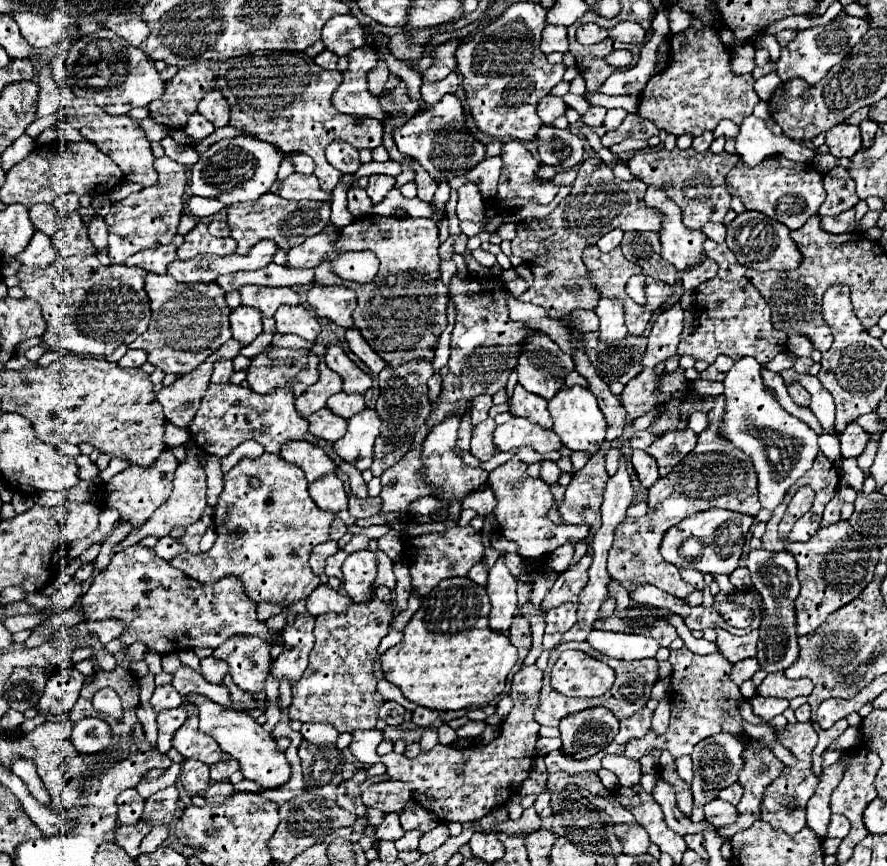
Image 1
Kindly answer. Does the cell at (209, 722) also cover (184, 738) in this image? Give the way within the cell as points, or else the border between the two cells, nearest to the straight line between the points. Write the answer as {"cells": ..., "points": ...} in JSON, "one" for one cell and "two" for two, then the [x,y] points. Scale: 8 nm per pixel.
{"cells":"two","points":[[186,702],[190,703],[198,711],[199,729],[204,734],[210,736],[211,739],[214,739],[218,743],[220,750],[229,754],[231,759]]}

